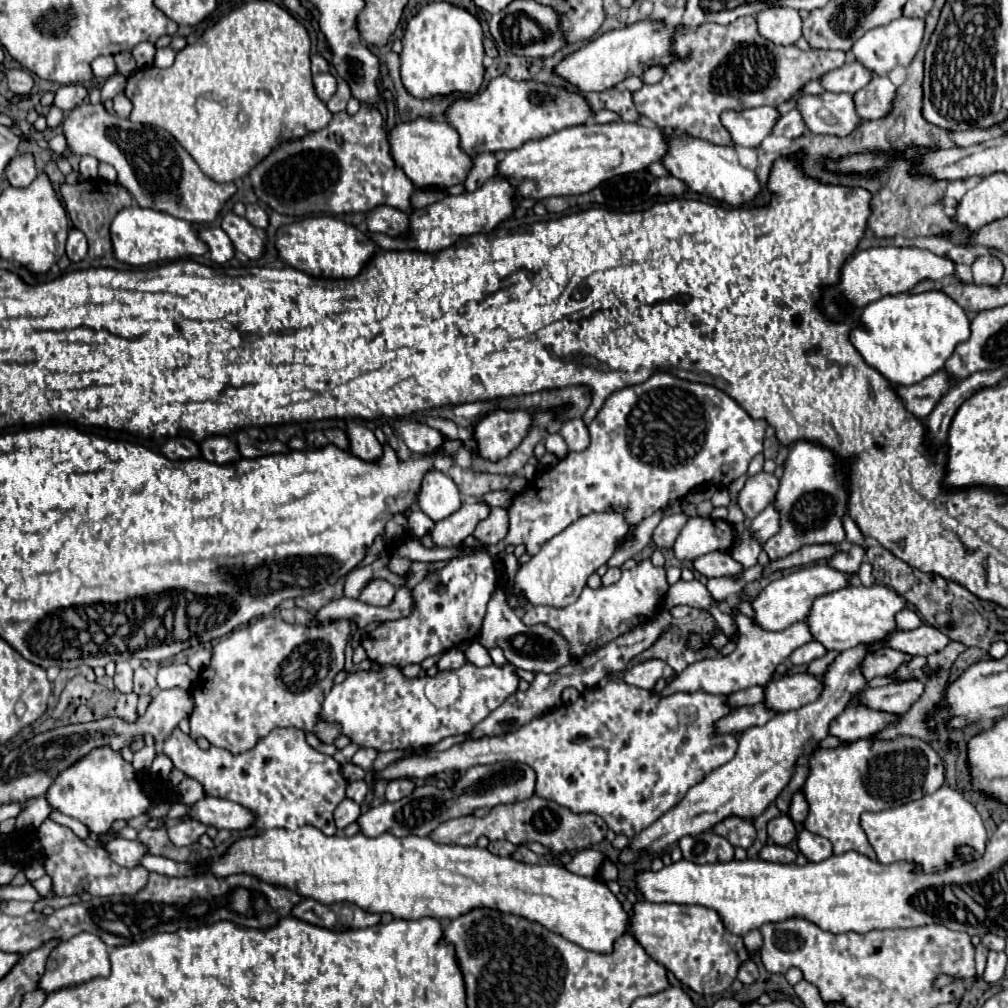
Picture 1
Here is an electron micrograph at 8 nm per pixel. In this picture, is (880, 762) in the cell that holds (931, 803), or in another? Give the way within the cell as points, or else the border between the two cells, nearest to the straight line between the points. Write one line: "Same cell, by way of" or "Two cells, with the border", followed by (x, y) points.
Two cells, with the border (861, 817), (864, 812), (881, 812), (882, 810), (897, 808), (902, 806), (902, 804), (919, 800), (926, 796), (926, 794), (933, 794), (945, 785)

